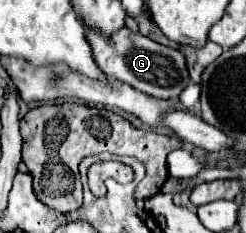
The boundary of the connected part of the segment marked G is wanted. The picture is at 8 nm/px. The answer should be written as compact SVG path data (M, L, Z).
M89 25L85 27L85 35L87 41L91 43L95 63L105 75L125 81L135 89L145 91L147 95L153 95L157 99L177 99L183 93L183 89L191 83L187 61L181 51L159 45L141 33L131 31L127 25L121 27L117 33L113 33L109 39L105 39L99 31L95 31Z

